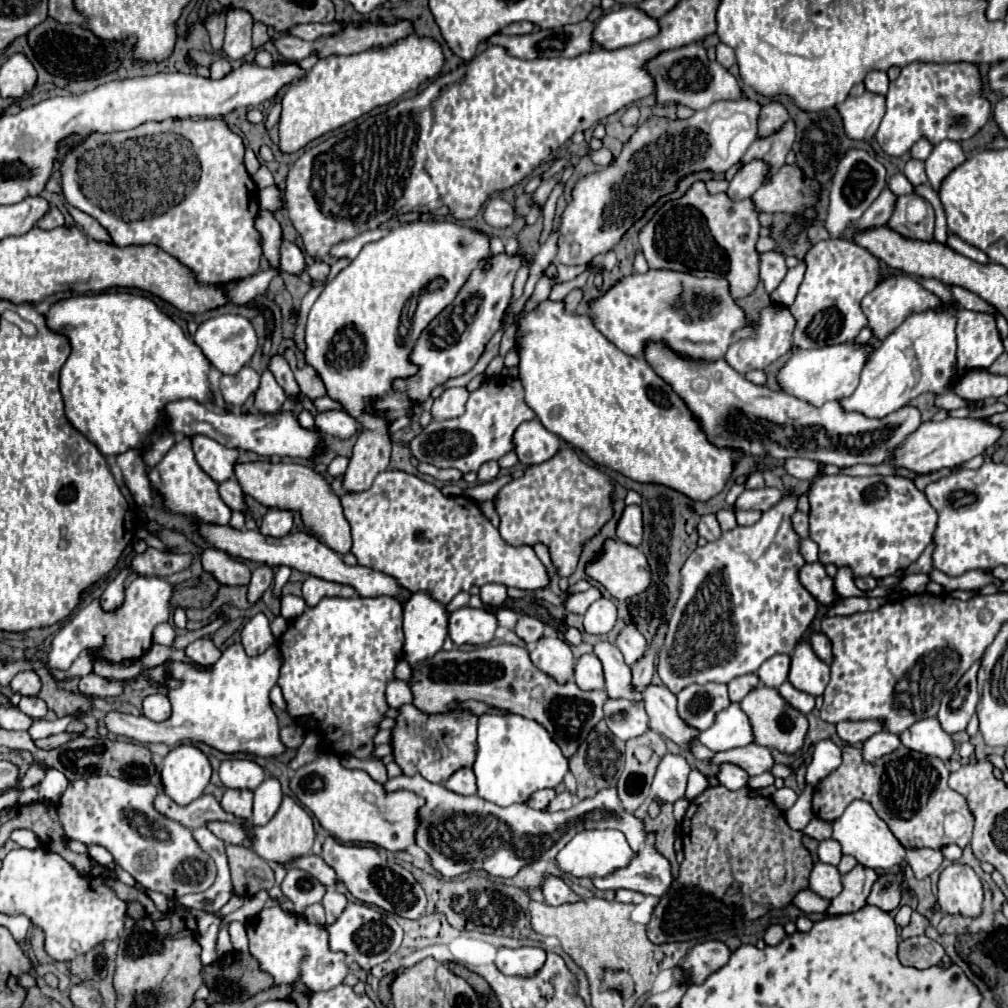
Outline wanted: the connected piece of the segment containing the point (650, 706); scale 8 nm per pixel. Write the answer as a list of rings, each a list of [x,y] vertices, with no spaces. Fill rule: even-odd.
[[[648,686],[644,702],[650,716],[650,728],[670,738],[682,750],[690,750],[692,742],[700,738],[700,730],[684,726],[684,720],[676,712],[676,696],[666,686]]]

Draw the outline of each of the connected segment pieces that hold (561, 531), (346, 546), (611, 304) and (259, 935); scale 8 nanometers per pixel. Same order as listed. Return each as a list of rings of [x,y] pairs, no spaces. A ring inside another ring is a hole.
[[[566,446],[560,448],[550,460],[534,464],[524,470],[516,480],[510,480],[500,488],[494,498],[496,512],[500,516],[500,534],[512,544],[536,544],[544,542],[550,550],[552,562],[558,566],[560,576],[570,576],[578,562],[578,552],[582,544],[594,536],[612,516],[612,484],[610,478],[582,462],[576,452]],[[584,508],[596,508],[596,524],[592,528],[580,526],[580,512]]]
[[[278,460],[270,462],[246,462],[236,464],[236,480],[240,482],[244,494],[252,496],[254,500],[262,502],[264,506],[278,506],[288,508],[302,514],[304,524],[314,532],[326,546],[330,546],[338,554],[350,552],[352,538],[350,538],[350,524],[344,518],[344,510],[340,498],[334,494],[330,484],[324,480],[322,474],[304,466],[304,464],[286,464]]]
[[[650,268],[646,274],[624,276],[598,298],[588,300],[586,314],[614,346],[634,358],[644,356],[644,342],[652,340],[668,342],[676,354],[716,362],[716,358],[724,358],[736,338],[752,336],[752,322],[730,296],[730,286],[724,278],[702,280],[676,270]]]
[[[264,908],[262,916],[258,914],[246,922],[246,932],[250,940],[250,954],[260,962],[262,970],[274,976],[276,984],[300,980],[310,992],[322,992],[342,984],[348,974],[346,954],[328,950],[326,928],[306,922],[300,914],[296,916],[282,908]]]

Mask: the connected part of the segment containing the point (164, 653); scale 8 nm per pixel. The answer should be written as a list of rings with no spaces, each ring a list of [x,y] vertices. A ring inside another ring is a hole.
[[[152,644],[150,650],[144,654],[142,658],[142,666],[150,668],[150,666],[158,666],[166,660],[182,660],[182,662],[192,662],[188,660],[188,656],[182,650],[176,650],[174,646],[162,646],[162,644]]]

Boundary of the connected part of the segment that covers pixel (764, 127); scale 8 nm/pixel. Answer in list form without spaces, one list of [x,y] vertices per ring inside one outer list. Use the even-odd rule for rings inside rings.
[[[772,100],[766,106],[762,106],[760,112],[760,122],[758,122],[758,136],[768,136],[776,130],[780,130],[780,126],[788,120],[788,110],[782,102]]]

